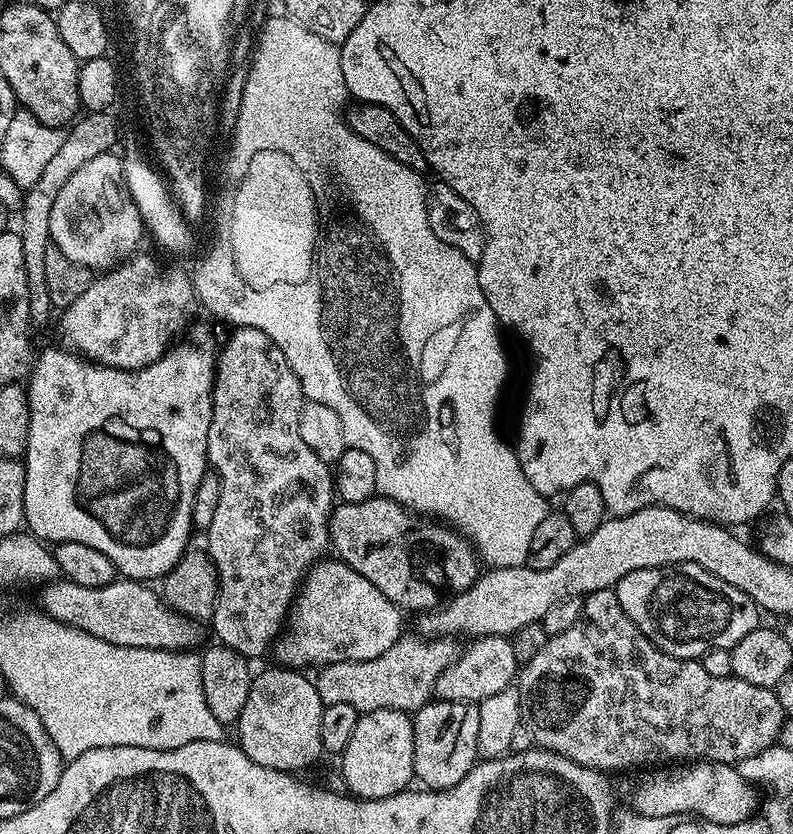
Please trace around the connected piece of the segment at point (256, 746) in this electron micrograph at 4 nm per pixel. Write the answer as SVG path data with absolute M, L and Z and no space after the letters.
M275 666L265 672L257 671L252 677L250 694L246 694L246 706L242 706L242 714L238 721L240 740L238 746L258 766L278 770L289 774L299 773L299 768L308 768L319 756L322 756L322 710L324 703L318 698L318 690L311 679L308 680L303 671L293 670L287 666Z

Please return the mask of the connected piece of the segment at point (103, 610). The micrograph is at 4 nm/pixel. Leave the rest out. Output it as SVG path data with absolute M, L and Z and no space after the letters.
M60 578L55 582L43 585L40 592L40 604L45 616L51 620L57 620L68 624L72 628L82 630L94 638L102 638L102 642L110 642L114 646L130 646L131 648L157 648L167 652L178 652L181 650L192 650L200 640L201 625L195 620L189 620L187 616L178 614L164 603L164 597L155 587L139 580L117 578L110 582L110 586L78 586L74 582Z

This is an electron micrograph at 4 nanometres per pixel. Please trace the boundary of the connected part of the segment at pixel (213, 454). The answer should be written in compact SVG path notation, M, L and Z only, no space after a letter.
M236 326L231 331L228 341L225 344L223 341L216 358L212 386L212 421L208 435L208 462L211 471L215 472L220 479L220 497L218 506L214 510L214 522L210 522L206 530L208 536L206 551L208 557L214 562L216 578L220 581L210 627L219 643L225 644L227 648L238 654L255 658L255 656L264 656L267 652L269 655L277 636L286 627L288 613L292 610L292 604L296 601L296 594L300 591L304 577L308 575L313 564L329 551L328 520L332 517L334 507L334 472L329 465L322 462L322 458L318 458L318 454L314 454L314 450L310 450L310 446L306 446L302 434L298 434L298 414L302 414L302 406L305 402L304 391L300 389L294 370L290 370L290 362L286 362L286 354L282 354L282 350L278 350L278 346L274 346L274 342L266 338L262 330Z

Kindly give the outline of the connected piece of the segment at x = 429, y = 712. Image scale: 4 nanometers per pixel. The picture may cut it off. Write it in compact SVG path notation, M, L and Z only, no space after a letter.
M431 699L412 716L414 730L414 776L428 790L458 786L478 763L478 707L466 702Z

